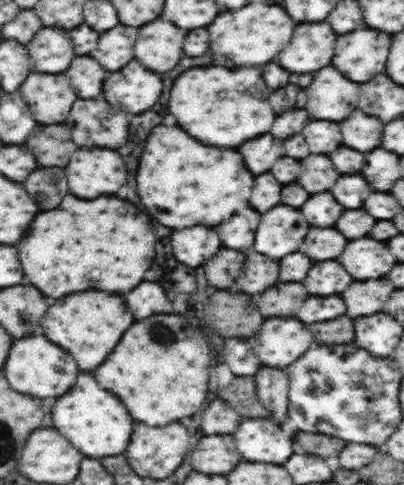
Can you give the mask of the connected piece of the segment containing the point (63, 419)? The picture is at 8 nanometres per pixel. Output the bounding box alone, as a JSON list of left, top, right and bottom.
[52,374,134,458]

